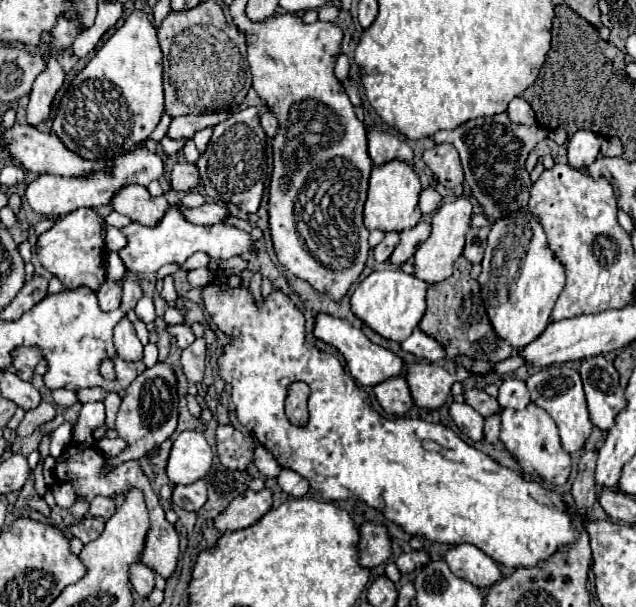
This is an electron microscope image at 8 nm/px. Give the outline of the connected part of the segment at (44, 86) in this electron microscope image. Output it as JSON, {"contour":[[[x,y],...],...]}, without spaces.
{"contour":[[[44,53],[44,63],[46,69],[36,77],[30,93],[30,105],[28,105],[28,123],[38,125],[50,115],[50,107],[54,101],[54,95],[62,87],[64,81],[64,71],[56,57],[50,57]]]}

